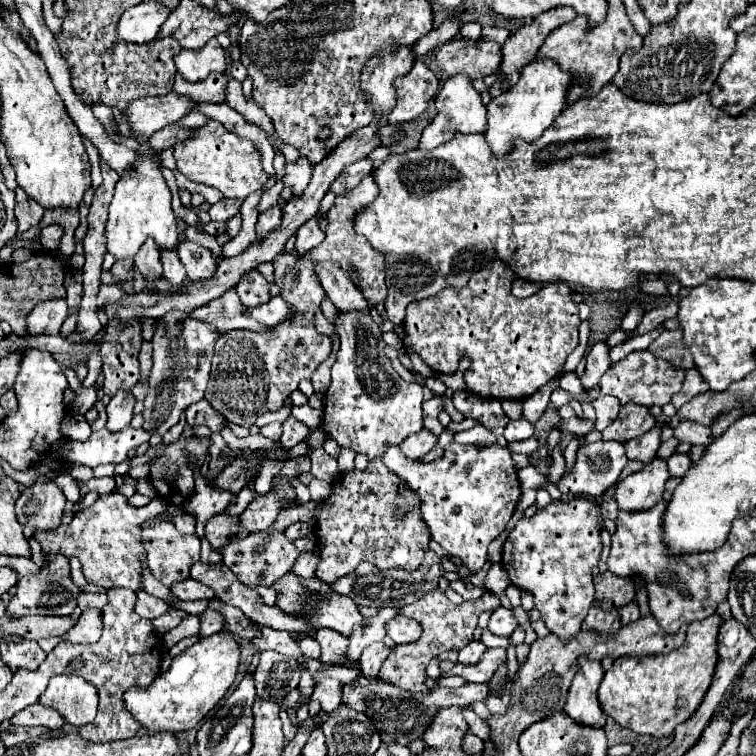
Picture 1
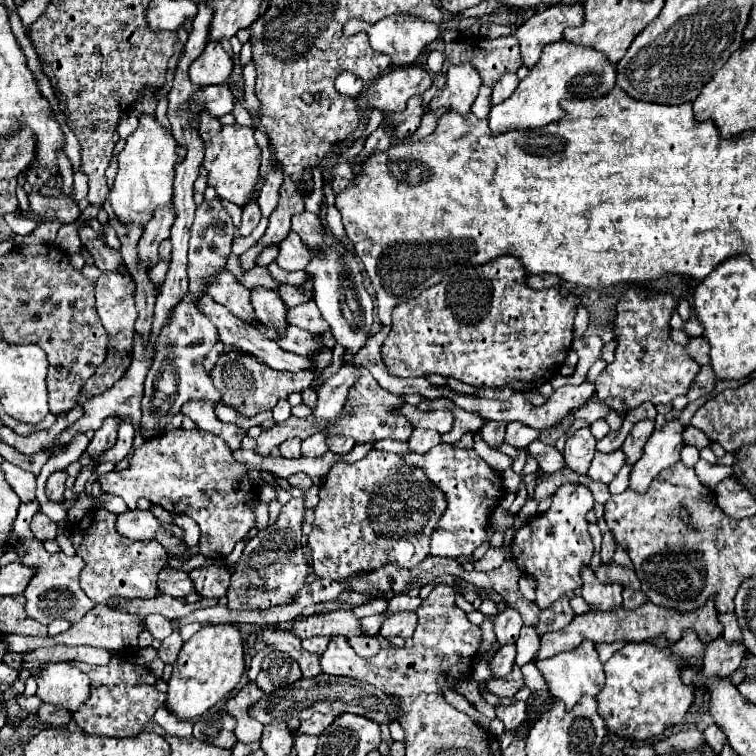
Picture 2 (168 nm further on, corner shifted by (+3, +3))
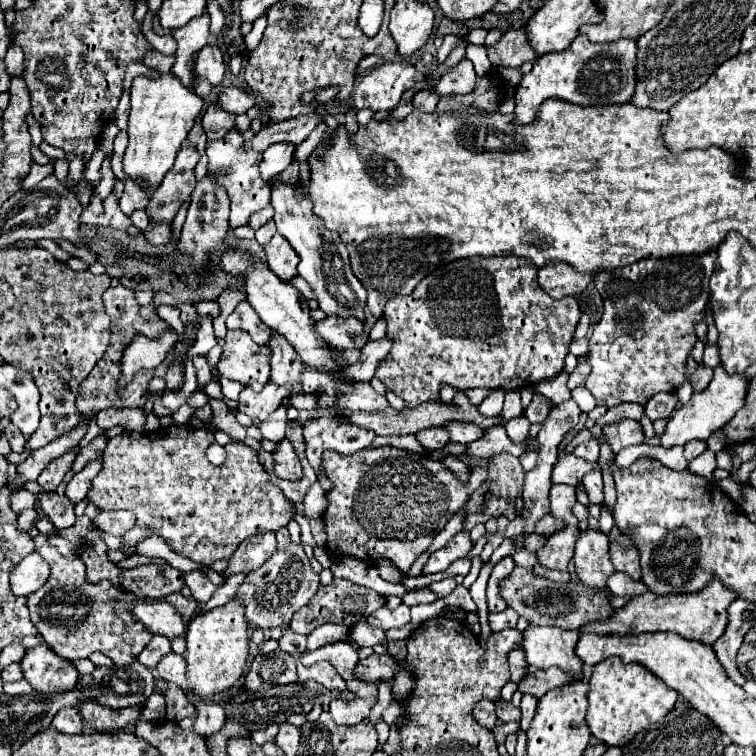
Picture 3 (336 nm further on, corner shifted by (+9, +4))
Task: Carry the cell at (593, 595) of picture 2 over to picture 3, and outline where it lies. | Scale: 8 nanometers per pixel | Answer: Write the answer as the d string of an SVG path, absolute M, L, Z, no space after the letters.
M589 528L581 532L573 560L577 578L585 586L605 588L605 580L615 572L615 566L609 558L609 538L599 530Z

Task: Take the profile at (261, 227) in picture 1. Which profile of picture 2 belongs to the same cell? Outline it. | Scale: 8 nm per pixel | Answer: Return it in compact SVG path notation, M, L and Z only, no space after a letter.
M275 167L275 173L267 175L265 185L263 185L263 189L261 189L259 197L257 197L257 203L261 207L263 217L267 217L267 215L271 215L275 211L275 207L279 203L279 187L281 187L281 183L283 183L283 173L279 173L279 169Z

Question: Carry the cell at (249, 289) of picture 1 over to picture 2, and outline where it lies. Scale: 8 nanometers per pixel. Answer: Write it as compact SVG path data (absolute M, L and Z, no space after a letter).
M261 285L253 287L251 289L251 305L255 309L255 317L261 323L279 329L279 333L285 331L285 327L287 327L287 323L285 323L285 303L277 295L277 291L261 287Z

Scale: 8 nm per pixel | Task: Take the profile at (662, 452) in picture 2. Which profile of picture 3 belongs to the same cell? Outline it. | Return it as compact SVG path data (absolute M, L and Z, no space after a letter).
M717 366L715 376L707 386L707 390L695 392L687 404L683 404L679 410L673 412L673 416L667 422L665 434L661 436L661 444L669 448L675 444L685 444L689 440L707 440L715 430L725 426L745 404L747 388L749 388L749 378L745 374L729 376L725 374L725 370L721 370L721 366Z

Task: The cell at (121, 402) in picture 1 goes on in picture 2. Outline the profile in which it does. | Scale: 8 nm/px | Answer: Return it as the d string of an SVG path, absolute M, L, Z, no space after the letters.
M109 415L107 419L103 419L101 429L95 431L95 437L91 439L91 443L89 443L89 447L87 447L87 451L89 451L89 455L91 455L93 461L95 461L95 455L97 455L97 453L109 449L109 447L115 443L119 425L121 425L121 417Z

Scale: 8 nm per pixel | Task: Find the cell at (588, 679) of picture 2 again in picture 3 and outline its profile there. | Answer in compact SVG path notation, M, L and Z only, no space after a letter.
M529 626L523 638L527 662L541 670L559 666L565 672L581 672L583 664L575 654L579 632L567 632L553 626Z

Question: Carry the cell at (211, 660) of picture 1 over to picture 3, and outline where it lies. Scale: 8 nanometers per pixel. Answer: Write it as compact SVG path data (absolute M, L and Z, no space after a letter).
M231 598L225 606L195 614L187 626L187 650L185 660L189 666L189 686L201 698L227 692L243 676L245 660L249 654L249 622L245 618L245 606L239 598Z

